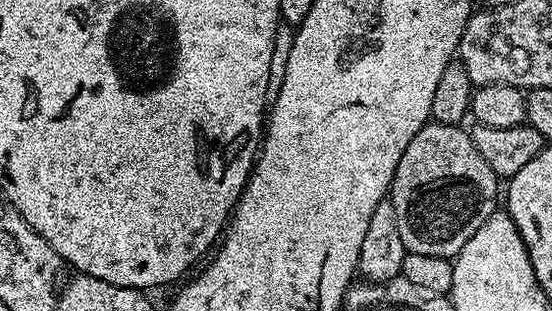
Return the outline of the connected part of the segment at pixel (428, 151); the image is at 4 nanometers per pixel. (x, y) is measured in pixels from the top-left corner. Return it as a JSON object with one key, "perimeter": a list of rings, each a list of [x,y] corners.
{"perimeter":[[[437,121],[423,125],[418,131],[418,135],[414,135],[414,139],[410,139],[410,147],[406,147],[406,152],[398,163],[398,171],[394,175],[390,190],[390,200],[394,207],[394,215],[398,215],[398,235],[402,235],[402,243],[405,250],[418,255],[438,255],[449,259],[455,258],[460,248],[472,238],[474,231],[478,231],[478,227],[482,227],[486,223],[486,219],[490,219],[490,215],[497,212],[496,184],[498,184],[498,178],[495,171],[490,167],[490,163],[486,163],[486,159],[482,159],[482,155],[478,155],[478,147],[474,147],[472,134],[467,128],[464,129],[460,125],[443,125]]]}

